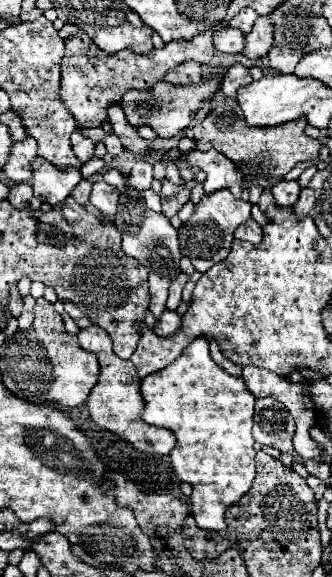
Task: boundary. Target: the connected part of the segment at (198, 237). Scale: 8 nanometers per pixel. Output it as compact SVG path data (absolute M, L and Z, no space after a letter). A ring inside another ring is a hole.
M218 190L210 196L204 196L196 204L194 214L186 222L186 228L180 228L180 248L182 248L182 254L186 254L192 260L192 264L198 272L210 270L216 262L222 262L228 256L230 244L234 238L234 230L250 218L250 208L252 208L250 202L232 198L230 190Z

